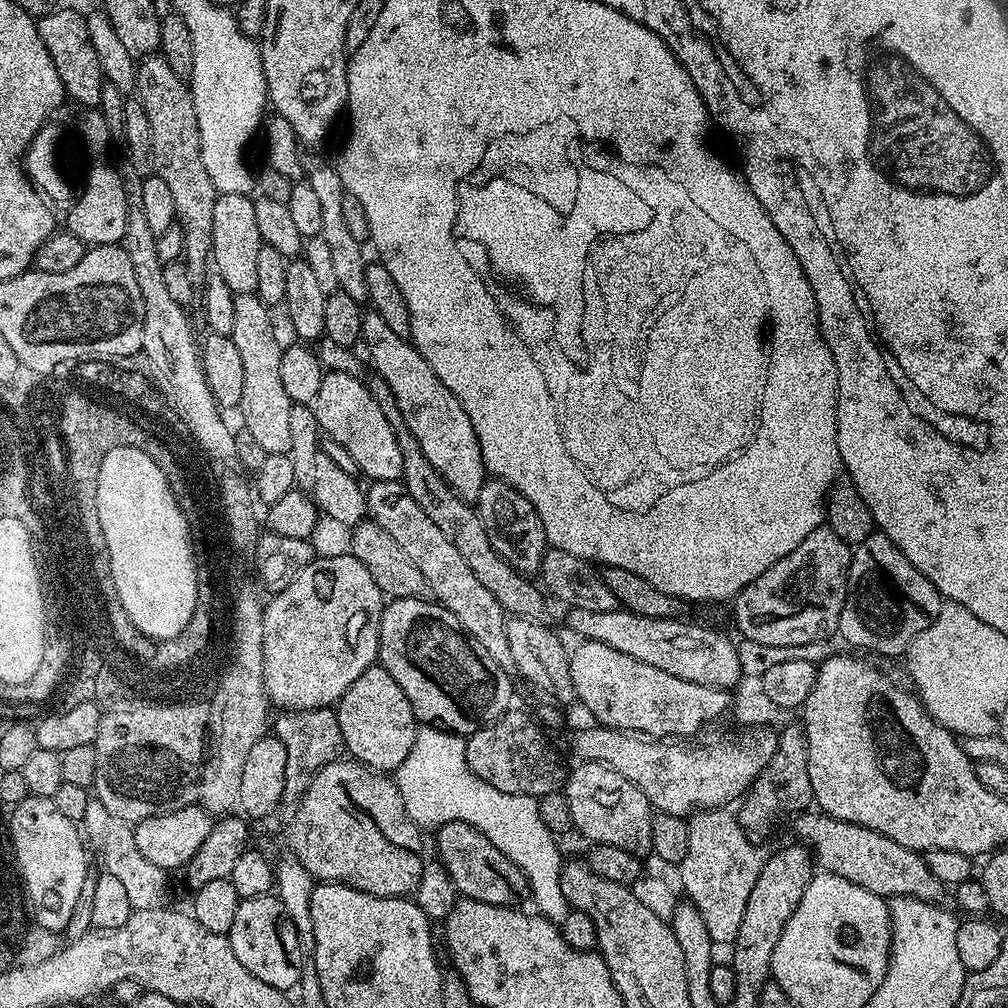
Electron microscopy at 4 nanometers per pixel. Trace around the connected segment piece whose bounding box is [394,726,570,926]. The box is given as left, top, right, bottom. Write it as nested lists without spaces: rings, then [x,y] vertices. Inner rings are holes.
[[[424,726],[417,731],[414,746],[406,754],[406,762],[396,769],[394,779],[402,794],[406,814],[421,830],[435,830],[446,822],[466,822],[474,826],[514,866],[518,866],[528,876],[530,900],[536,903],[535,911],[545,916],[555,925],[560,925],[570,910],[566,894],[562,894],[562,859],[557,837],[546,830],[542,814],[538,814],[539,799],[522,794],[506,794],[494,790],[490,782],[482,782],[470,770],[466,762],[465,737],[442,728]]]

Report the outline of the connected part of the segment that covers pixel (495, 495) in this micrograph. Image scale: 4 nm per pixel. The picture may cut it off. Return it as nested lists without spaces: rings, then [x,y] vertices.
[[[488,478],[484,481],[482,494],[478,494],[474,507],[486,530],[486,538],[490,538],[490,546],[494,546],[496,553],[516,572],[539,573],[549,543],[542,518],[538,518],[538,510],[534,510],[530,498],[502,479]]]

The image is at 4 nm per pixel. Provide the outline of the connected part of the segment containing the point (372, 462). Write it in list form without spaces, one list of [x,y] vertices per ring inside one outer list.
[[[325,371],[322,386],[318,386],[314,411],[319,431],[341,443],[357,462],[359,471],[369,476],[369,481],[401,479],[402,450],[398,450],[396,435],[390,422],[386,422],[386,414],[382,414],[378,402],[374,402],[374,394],[370,394],[361,377]]]

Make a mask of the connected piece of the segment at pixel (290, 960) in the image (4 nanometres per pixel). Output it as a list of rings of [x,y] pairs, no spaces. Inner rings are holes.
[[[275,895],[246,898],[240,901],[234,913],[234,926],[226,933],[234,955],[254,978],[262,978],[266,986],[274,986],[279,992],[295,989],[302,974],[302,955],[298,950],[298,934],[290,922],[290,914]]]

